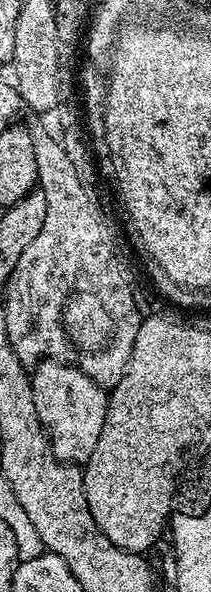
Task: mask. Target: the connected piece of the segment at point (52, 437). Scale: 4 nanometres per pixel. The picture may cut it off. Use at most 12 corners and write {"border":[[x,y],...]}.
{"border":[[44,359],[29,403],[62,463],[86,464],[108,392]]}

